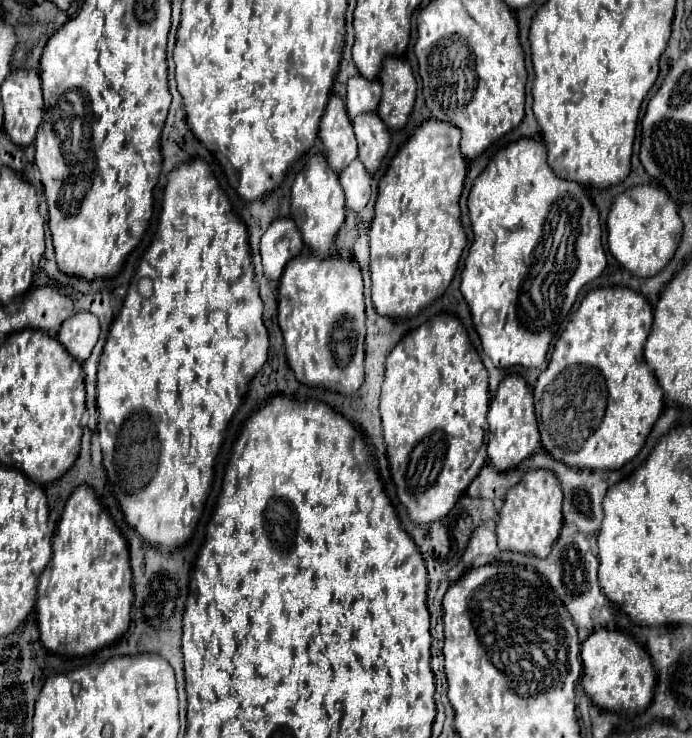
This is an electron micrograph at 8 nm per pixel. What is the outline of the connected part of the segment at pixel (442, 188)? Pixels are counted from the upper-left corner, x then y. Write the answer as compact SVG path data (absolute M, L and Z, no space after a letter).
M436 118L424 120L392 158L378 184L378 200L370 224L370 274L372 302L378 314L392 318L416 316L432 304L450 286L458 260L466 246L466 234L460 222L460 194L466 178L466 158L460 152L460 130L450 122Z

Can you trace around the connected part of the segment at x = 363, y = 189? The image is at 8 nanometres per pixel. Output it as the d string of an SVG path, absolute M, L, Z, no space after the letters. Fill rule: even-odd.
M360 158L350 162L340 172L340 184L342 184L344 194L346 194L346 208L358 212L368 204L370 192L372 192L370 182L372 182L372 176L366 170L366 166L362 166Z

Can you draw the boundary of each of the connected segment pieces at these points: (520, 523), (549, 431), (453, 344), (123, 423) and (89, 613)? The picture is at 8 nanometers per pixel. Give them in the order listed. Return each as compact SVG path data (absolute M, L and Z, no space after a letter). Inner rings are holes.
M546 468L526 470L524 478L512 486L504 498L504 506L498 512L496 536L500 550L524 552L538 558L550 554L550 546L556 542L562 528L562 490L556 474Z
M630 288L590 290L558 338L548 368L538 376L534 402L542 446L556 460L572 468L618 470L642 448L648 432L664 408L664 392L644 362L644 342L652 326L650 302Z
M438 314L430 324L418 326L404 336L386 358L386 380L380 394L380 416L384 442L398 498L414 524L430 524L444 518L460 494L486 464L486 412L490 406L488 372L474 350L458 316Z
M192 160L188 164L182 164L174 168L168 176L168 184L164 188L162 210L160 210L158 232L154 234L150 248L144 252L140 260L140 266L128 288L126 300L122 302L122 308L110 326L108 340L104 344L104 352L98 364L98 398L96 398L98 412L100 412L98 438L100 438L102 454L104 454L104 470L122 506L122 512L126 514L126 522L130 522L130 526L134 526L134 530L138 530L138 534L146 538L152 546L162 546L162 550L174 550L174 546L184 546L188 538L192 536L196 522L202 514L204 500L210 490L212 466L220 450L220 444L224 440L226 426L230 418L234 416L236 408L240 406L242 398L246 396L252 376L264 366L266 356L268 356L268 332L262 324L262 300L258 296L258 284L254 280L254 264L252 264L252 256L248 248L246 226L234 214L230 200L218 186L216 178L210 174L210 168L204 160ZM144 276L148 276L154 282L154 294L148 300L136 292L136 282Z
M88 484L78 486L70 494L52 548L52 560L38 582L36 604L44 648L58 654L84 656L118 640L130 624L130 552L112 516L104 510L98 494Z

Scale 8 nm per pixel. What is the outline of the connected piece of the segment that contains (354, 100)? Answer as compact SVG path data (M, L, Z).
M352 76L346 82L346 86L348 86L346 108L348 108L350 118L376 110L380 102L380 82L378 80L368 80L364 76Z

